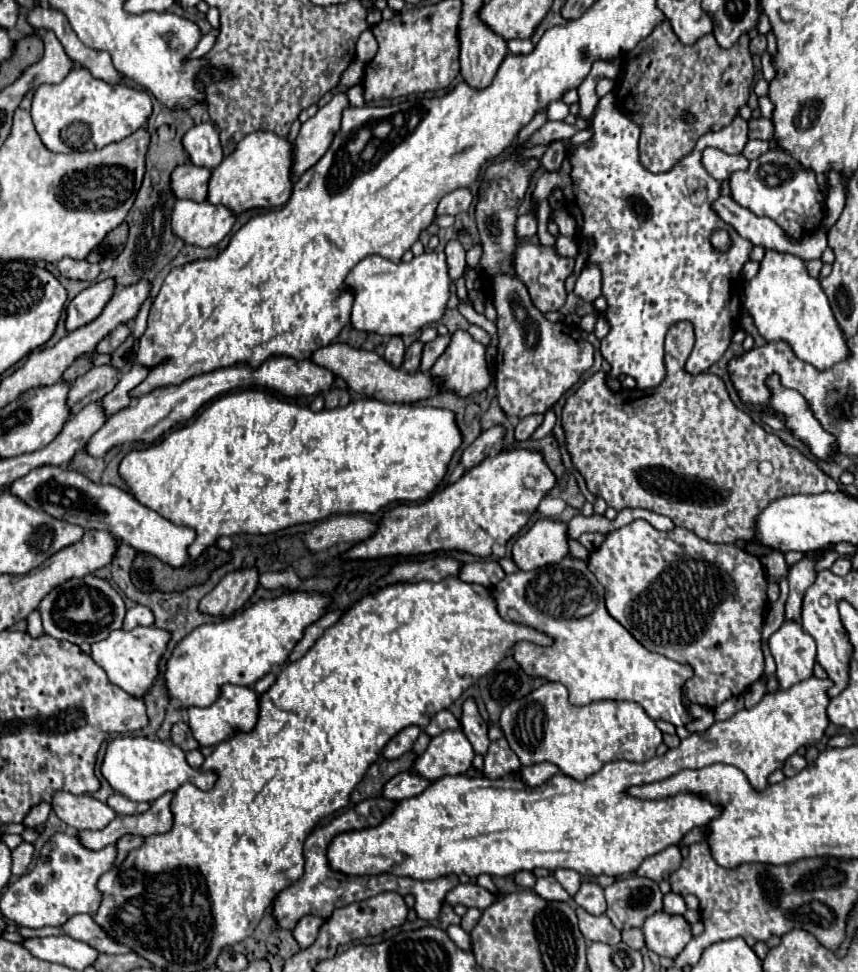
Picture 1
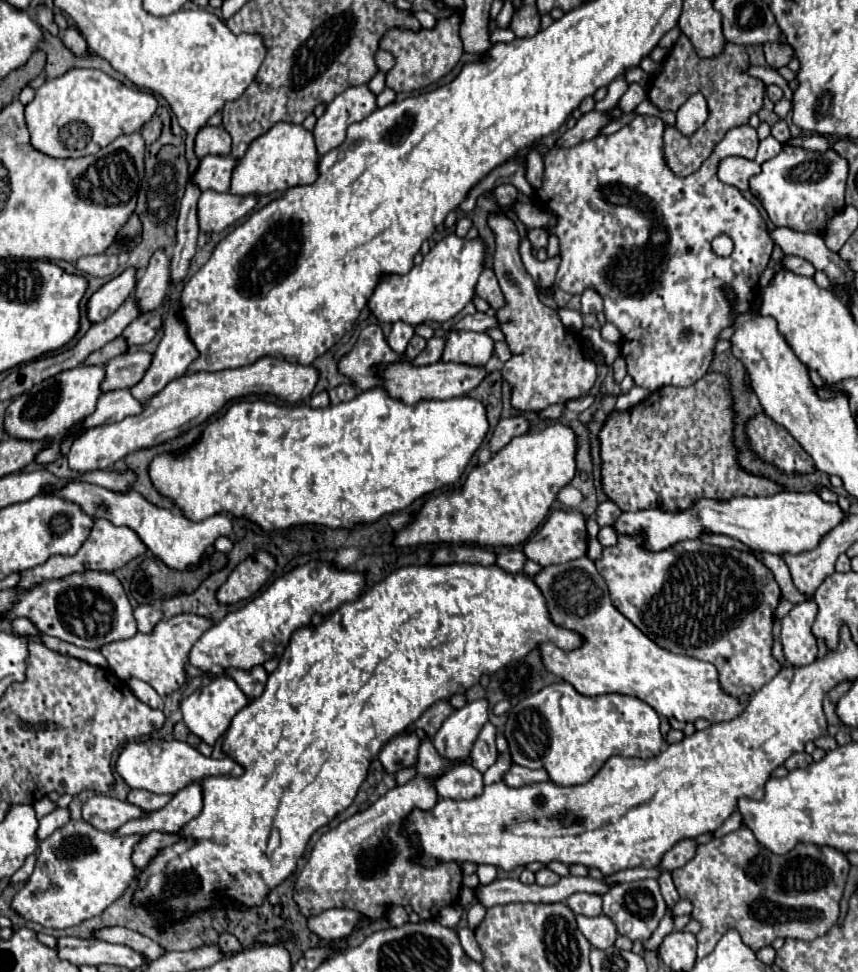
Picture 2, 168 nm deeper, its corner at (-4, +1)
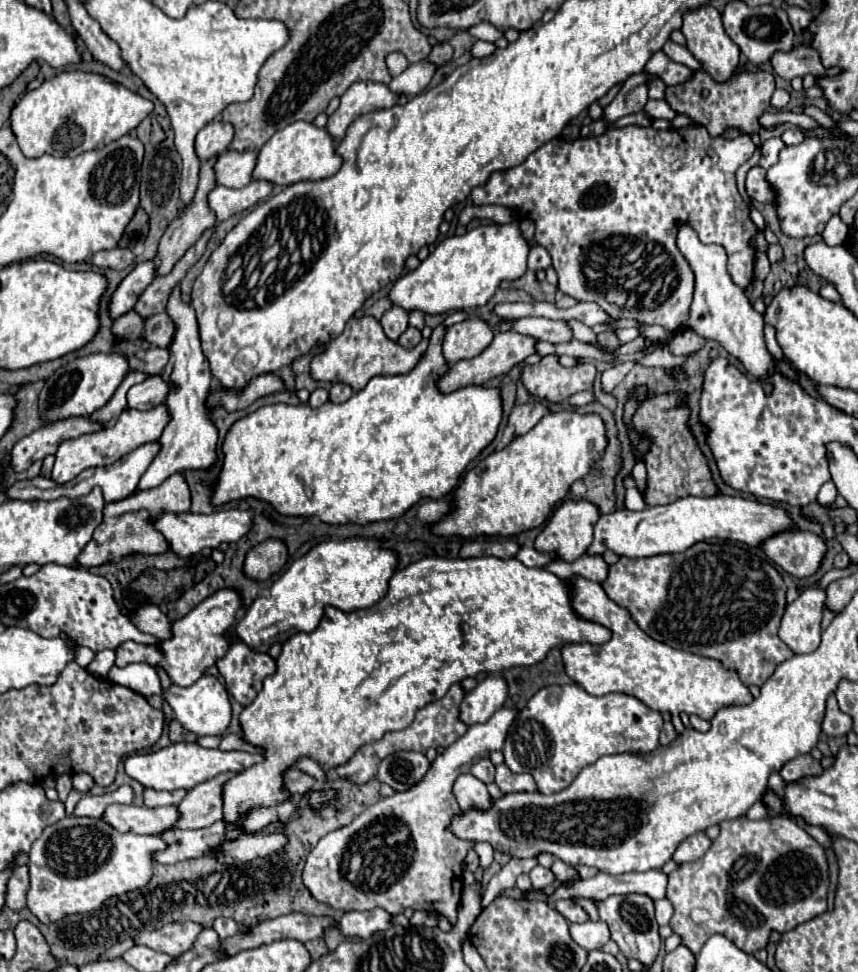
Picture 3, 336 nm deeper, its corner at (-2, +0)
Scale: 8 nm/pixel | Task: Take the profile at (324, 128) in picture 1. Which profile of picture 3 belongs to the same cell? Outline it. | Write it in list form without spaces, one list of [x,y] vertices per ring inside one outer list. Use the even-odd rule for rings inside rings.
[[[355,82],[343,96],[341,106],[329,116],[327,130],[339,142],[345,138],[347,128],[363,114],[391,108],[399,100],[399,94],[391,92],[389,86],[379,82]]]

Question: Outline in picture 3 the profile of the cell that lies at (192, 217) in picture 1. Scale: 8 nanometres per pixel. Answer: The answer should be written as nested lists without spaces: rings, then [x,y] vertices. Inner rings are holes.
[[[253,180],[243,188],[217,186],[209,194],[209,206],[217,214],[217,222],[223,222],[233,214],[249,210],[251,206],[257,206],[261,200],[265,200],[271,194],[271,190],[273,190],[273,184],[267,180]]]

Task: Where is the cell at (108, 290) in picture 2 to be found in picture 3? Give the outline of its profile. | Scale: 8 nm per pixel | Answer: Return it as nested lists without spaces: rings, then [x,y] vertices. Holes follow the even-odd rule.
[[[147,260],[147,262],[139,262],[133,272],[119,284],[119,288],[115,290],[115,294],[111,296],[111,316],[119,318],[127,312],[131,312],[139,300],[139,296],[143,294],[143,290],[155,280],[155,270],[157,264],[155,260]]]

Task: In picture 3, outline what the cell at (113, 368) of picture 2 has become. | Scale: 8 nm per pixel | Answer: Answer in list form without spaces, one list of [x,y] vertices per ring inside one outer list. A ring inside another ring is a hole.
[[[149,346],[149,350],[145,352],[145,356],[141,360],[137,360],[135,356],[129,358],[129,366],[131,370],[141,370],[147,374],[161,374],[163,368],[169,362],[169,350],[167,348],[159,348],[159,346]]]

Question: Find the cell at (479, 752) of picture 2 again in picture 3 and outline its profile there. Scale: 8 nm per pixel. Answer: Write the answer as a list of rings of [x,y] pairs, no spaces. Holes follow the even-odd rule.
[[[479,760],[479,762],[471,768],[471,774],[473,774],[475,778],[479,778],[481,782],[489,784],[489,782],[493,782],[493,776],[495,776],[495,766],[491,764],[491,760]]]

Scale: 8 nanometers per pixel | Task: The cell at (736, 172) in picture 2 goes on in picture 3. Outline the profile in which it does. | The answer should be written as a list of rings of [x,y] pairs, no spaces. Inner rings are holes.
[[[761,166],[751,168],[751,170],[747,172],[745,190],[747,190],[747,196],[749,196],[751,200],[757,200],[757,202],[775,206],[775,204],[777,204],[777,192],[775,192],[773,186],[767,182],[765,174],[767,174],[767,170],[761,168]]]

